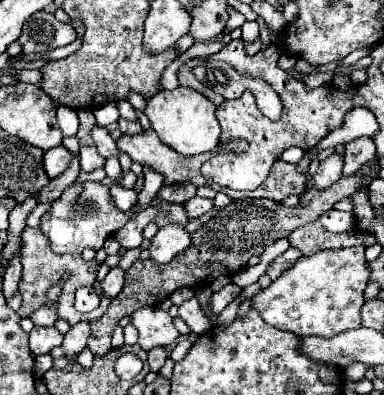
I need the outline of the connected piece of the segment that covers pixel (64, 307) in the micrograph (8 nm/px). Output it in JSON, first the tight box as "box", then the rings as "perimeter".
{"box":[18,228,100,326],"perimeter":[[[24,228],[22,232],[22,278],[20,278],[20,294],[22,294],[22,306],[18,310],[18,314],[22,318],[28,318],[34,310],[38,310],[44,302],[46,302],[46,292],[50,286],[54,286],[58,280],[64,280],[64,286],[62,286],[62,296],[60,296],[60,304],[58,304],[58,314],[62,320],[70,322],[70,326],[82,322],[82,320],[88,320],[86,314],[80,314],[76,308],[74,308],[74,292],[80,288],[80,286],[94,286],[96,284],[96,274],[98,274],[98,268],[100,264],[96,260],[92,262],[86,262],[82,260],[80,254],[54,254],[50,250],[50,242],[48,238],[42,234],[40,228]]]}

